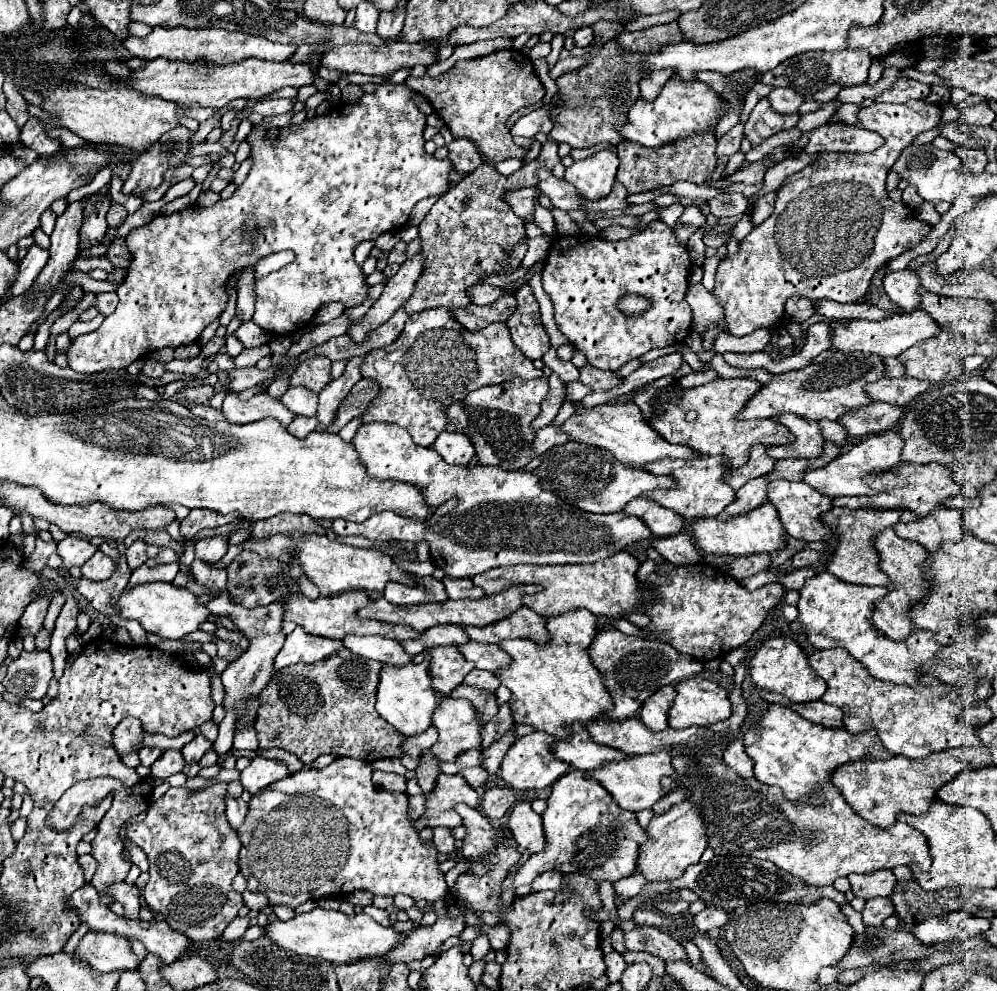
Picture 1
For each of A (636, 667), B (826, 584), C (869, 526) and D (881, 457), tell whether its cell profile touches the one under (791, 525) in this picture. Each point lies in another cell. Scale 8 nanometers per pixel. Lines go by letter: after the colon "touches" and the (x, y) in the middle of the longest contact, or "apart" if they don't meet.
A: apart
B: apart
C: touches (825, 524)
D: touches (816, 489)

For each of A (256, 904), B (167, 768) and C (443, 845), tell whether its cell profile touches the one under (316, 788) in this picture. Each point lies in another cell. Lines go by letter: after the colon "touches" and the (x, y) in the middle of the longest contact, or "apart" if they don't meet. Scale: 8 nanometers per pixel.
A: touches (259, 892)
B: apart
C: touches (435, 846)

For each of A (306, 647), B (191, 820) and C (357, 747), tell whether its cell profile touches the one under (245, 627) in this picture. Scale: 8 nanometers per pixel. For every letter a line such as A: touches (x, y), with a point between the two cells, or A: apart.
A: touches (278, 651)
B: apart
C: touches (267, 684)

